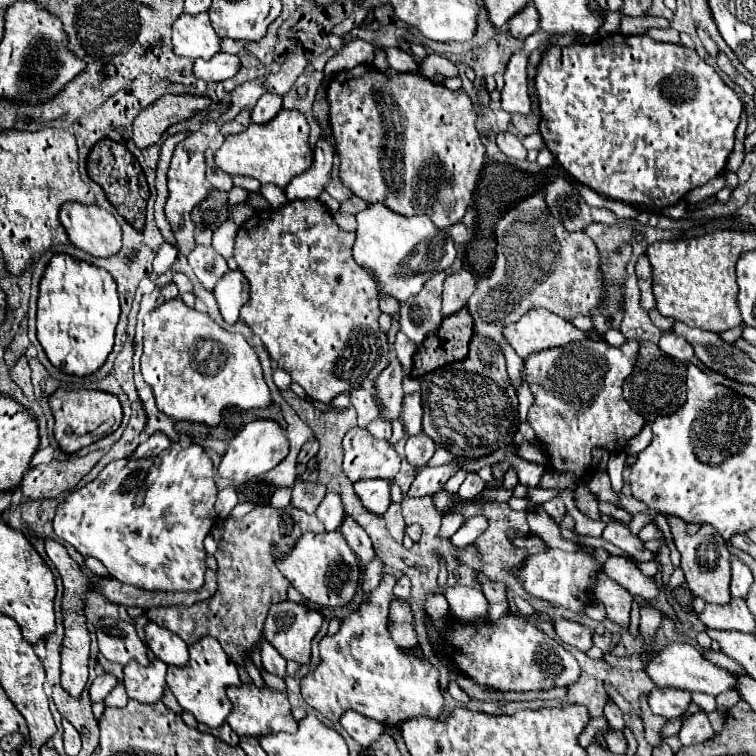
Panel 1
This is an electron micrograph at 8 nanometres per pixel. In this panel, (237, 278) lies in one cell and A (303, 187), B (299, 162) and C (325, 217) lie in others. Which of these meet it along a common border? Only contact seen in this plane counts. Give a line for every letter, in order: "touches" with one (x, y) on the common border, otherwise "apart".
A: apart
B: apart
C: touches (249, 291)

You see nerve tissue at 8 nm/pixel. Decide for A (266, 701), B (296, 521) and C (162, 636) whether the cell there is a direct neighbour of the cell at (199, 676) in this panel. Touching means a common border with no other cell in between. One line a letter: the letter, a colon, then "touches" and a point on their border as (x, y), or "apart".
A: touches (229, 699)
B: touches (220, 645)
C: touches (182, 664)

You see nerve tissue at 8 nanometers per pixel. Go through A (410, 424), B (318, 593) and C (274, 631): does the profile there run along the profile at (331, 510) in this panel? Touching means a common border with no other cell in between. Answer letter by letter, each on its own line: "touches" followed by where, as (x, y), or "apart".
A: apart
B: touches (331, 530)
C: apart

